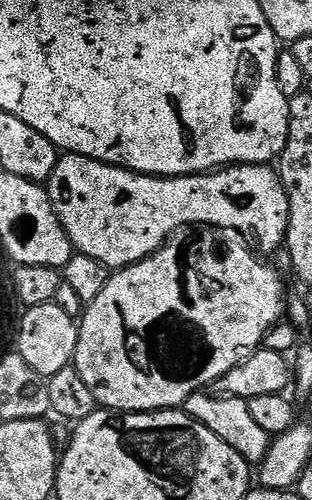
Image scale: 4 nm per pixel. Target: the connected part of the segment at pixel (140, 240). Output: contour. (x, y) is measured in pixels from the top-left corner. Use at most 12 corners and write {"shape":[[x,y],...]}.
{"shape":[[61,154],[46,190],[73,248],[110,269],[185,227],[288,238],[267,163],[138,175]]}

